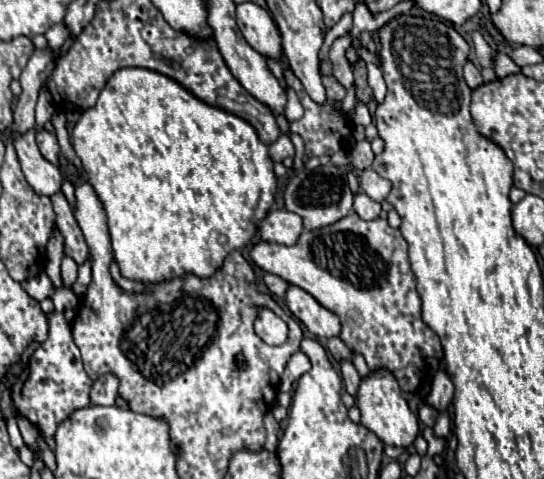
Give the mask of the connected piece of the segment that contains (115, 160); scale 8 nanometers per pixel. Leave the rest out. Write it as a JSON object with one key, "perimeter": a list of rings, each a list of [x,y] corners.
{"perimeter":[[[127,67],[113,73],[95,107],[81,113],[71,143],[105,209],[113,255],[125,279],[163,283],[189,273],[199,279],[213,277],[231,251],[243,249],[253,239],[257,223],[275,201],[273,161],[255,129],[245,119],[199,101],[177,81],[149,69]]]}

